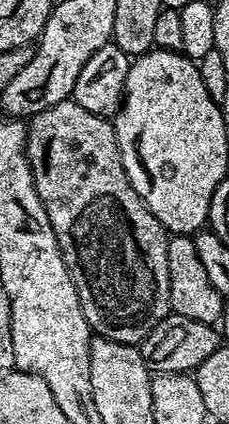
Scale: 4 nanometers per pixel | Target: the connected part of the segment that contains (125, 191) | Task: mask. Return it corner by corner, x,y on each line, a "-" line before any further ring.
73,98
57,102
57,106
49,106
49,110
41,110
30,117
27,161
69,270
69,278
77,290
83,317
89,322
92,333
122,344
142,344
161,318
172,315
167,253
169,233
147,209
141,194
133,190
121,162
114,123
106,116
89,114
89,110
77,106

